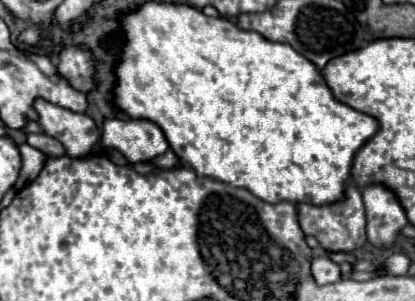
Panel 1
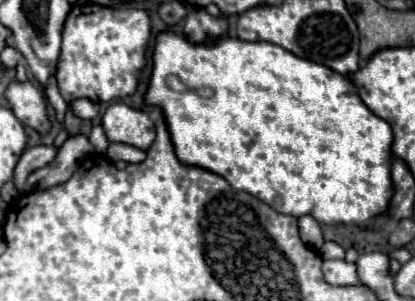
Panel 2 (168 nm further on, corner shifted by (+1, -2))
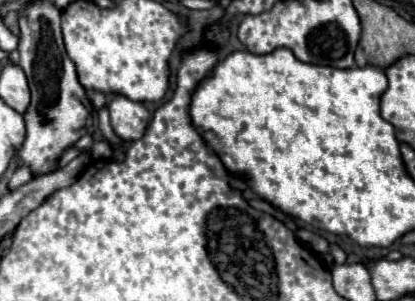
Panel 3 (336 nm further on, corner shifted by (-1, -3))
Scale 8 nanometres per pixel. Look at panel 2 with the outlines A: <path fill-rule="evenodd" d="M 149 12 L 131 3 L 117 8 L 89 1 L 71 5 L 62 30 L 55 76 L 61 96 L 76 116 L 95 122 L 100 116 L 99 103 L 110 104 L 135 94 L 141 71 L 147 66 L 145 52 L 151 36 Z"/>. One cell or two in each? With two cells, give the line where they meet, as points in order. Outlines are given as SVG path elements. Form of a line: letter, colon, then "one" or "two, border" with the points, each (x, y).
A: two, border (69, 103), (75, 99), (86, 98), (98, 104)

